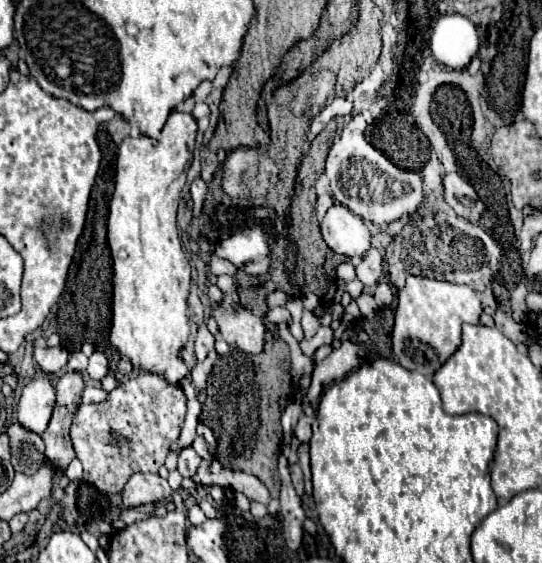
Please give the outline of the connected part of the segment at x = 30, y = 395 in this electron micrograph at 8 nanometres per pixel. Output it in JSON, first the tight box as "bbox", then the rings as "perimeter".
{"bbox":[18,375,56,435],"perimeter":[[[36,375],[22,389],[22,397],[18,401],[18,421],[42,435],[48,427],[48,419],[52,417],[56,405],[56,389],[46,375]]]}

